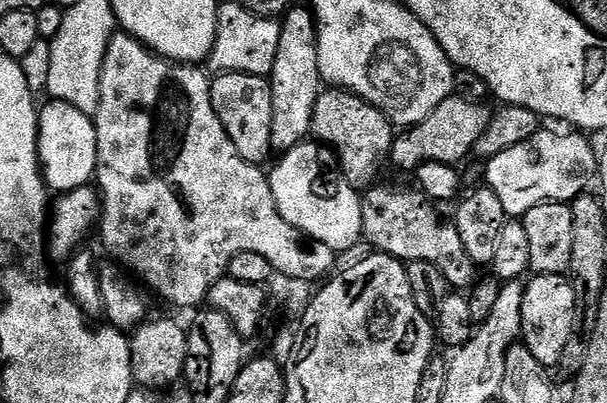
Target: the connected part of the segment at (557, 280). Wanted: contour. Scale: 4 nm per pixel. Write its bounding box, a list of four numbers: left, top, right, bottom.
[520,274,580,368]

